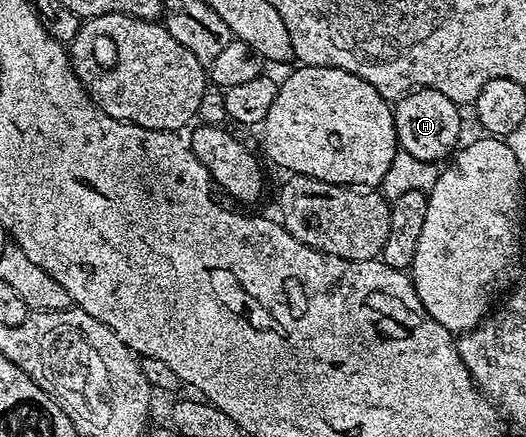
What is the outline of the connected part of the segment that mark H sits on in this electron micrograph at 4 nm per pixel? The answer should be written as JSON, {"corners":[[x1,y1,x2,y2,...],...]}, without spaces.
{"corners":[[415,88,413,92,407,92,401,100,397,101,393,109,398,147,401,151,412,154,412,158,442,162,459,147,458,139,462,136,462,116,458,112,461,111,459,105,444,98,440,90]]}

